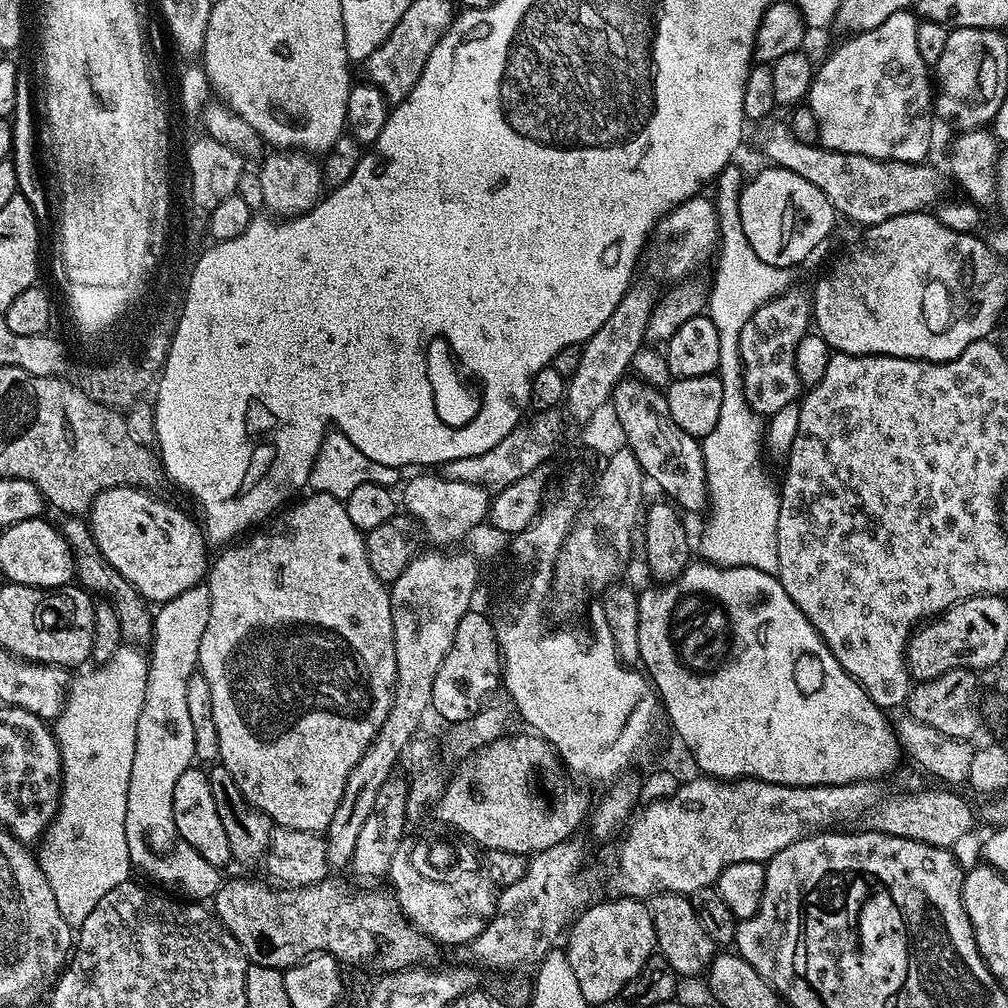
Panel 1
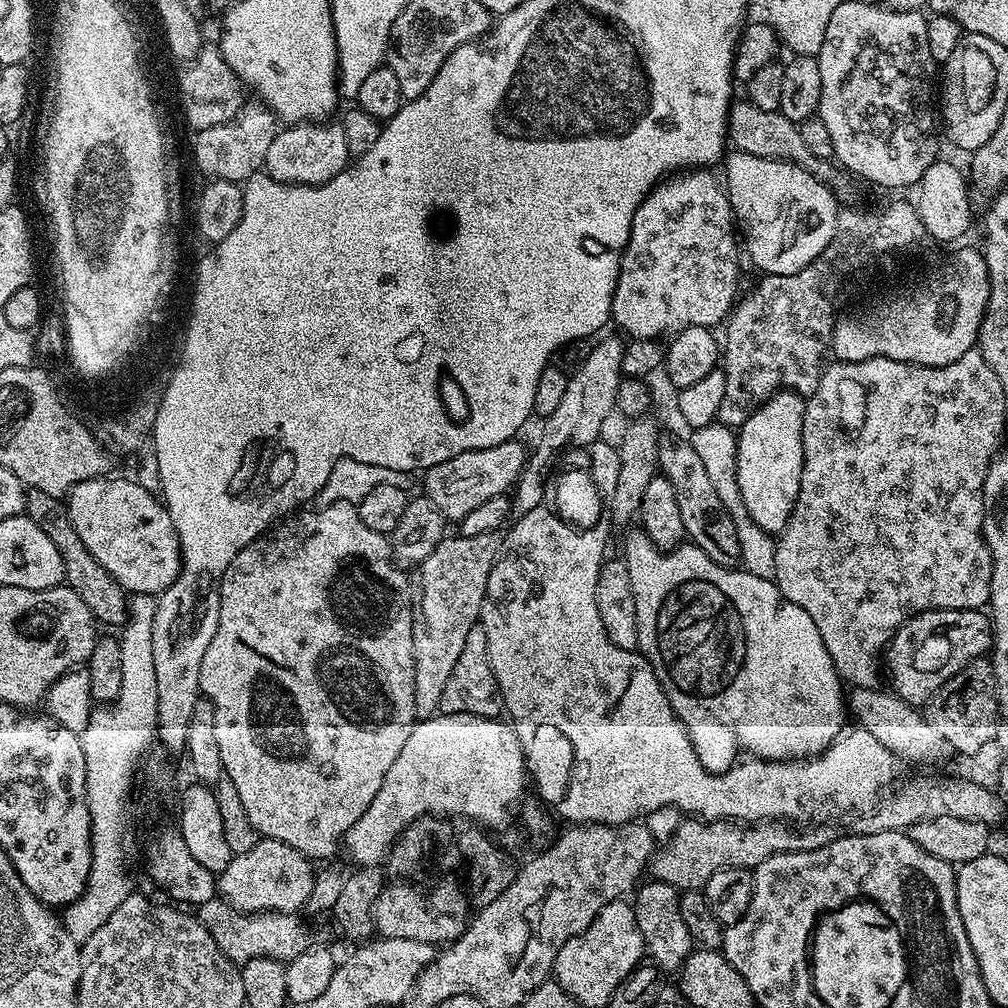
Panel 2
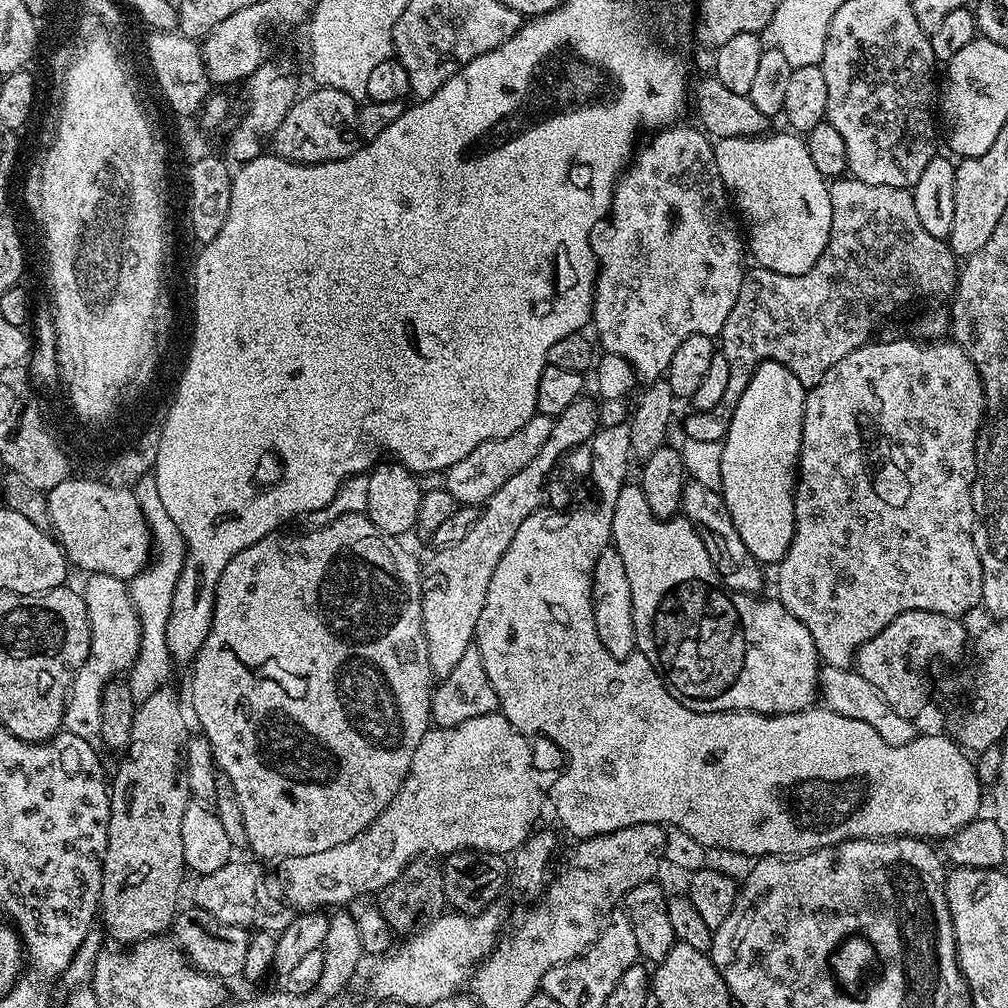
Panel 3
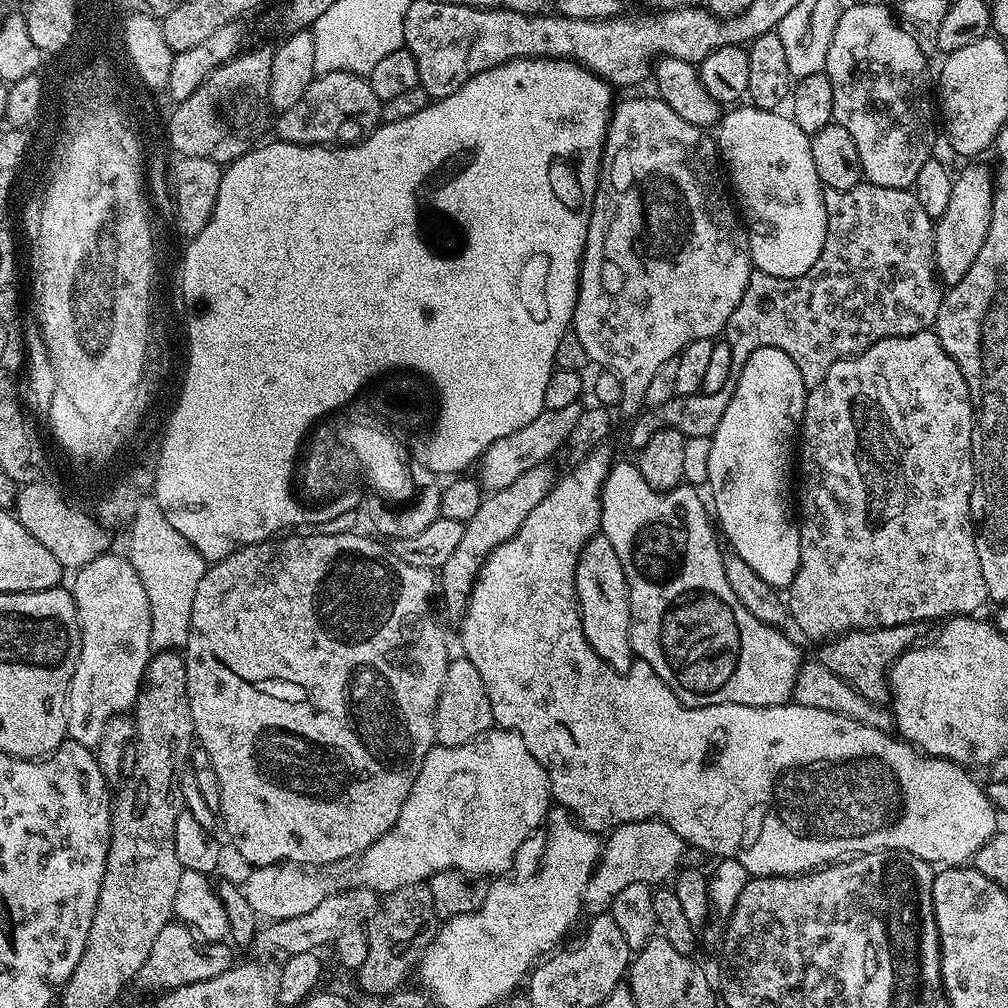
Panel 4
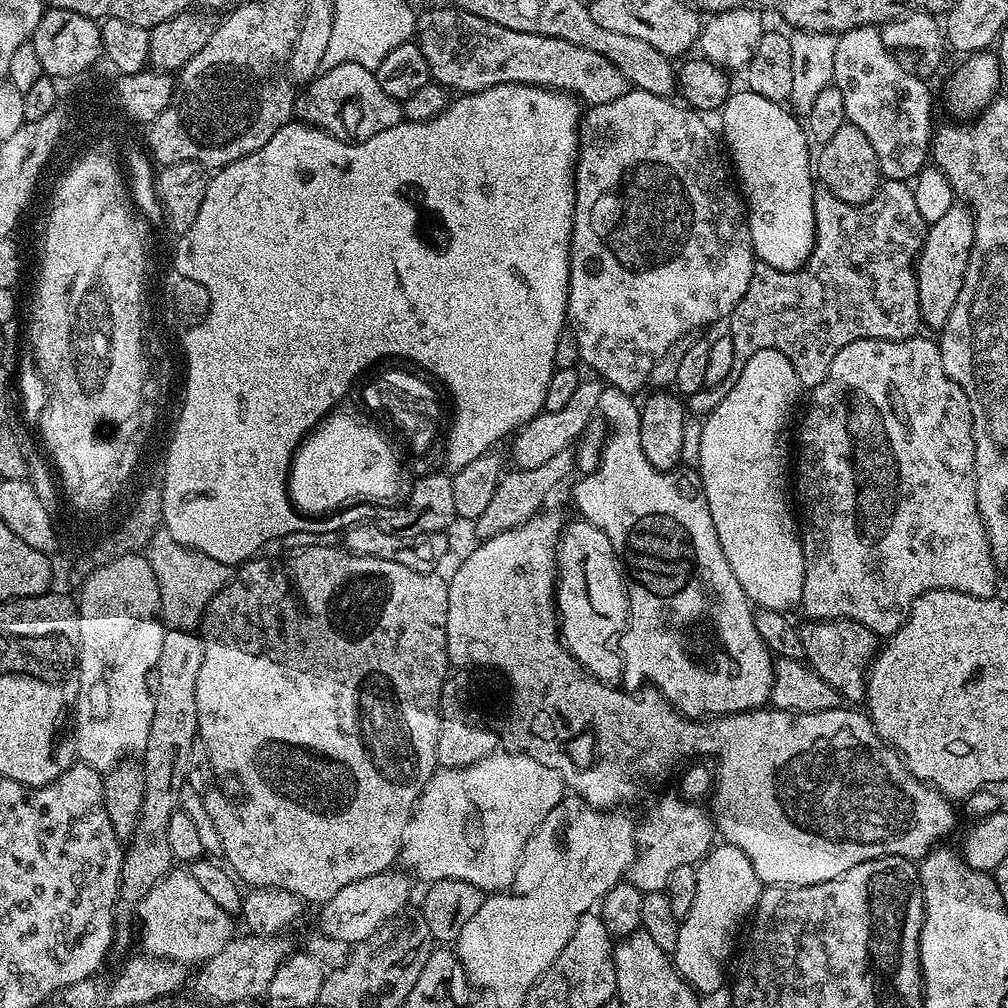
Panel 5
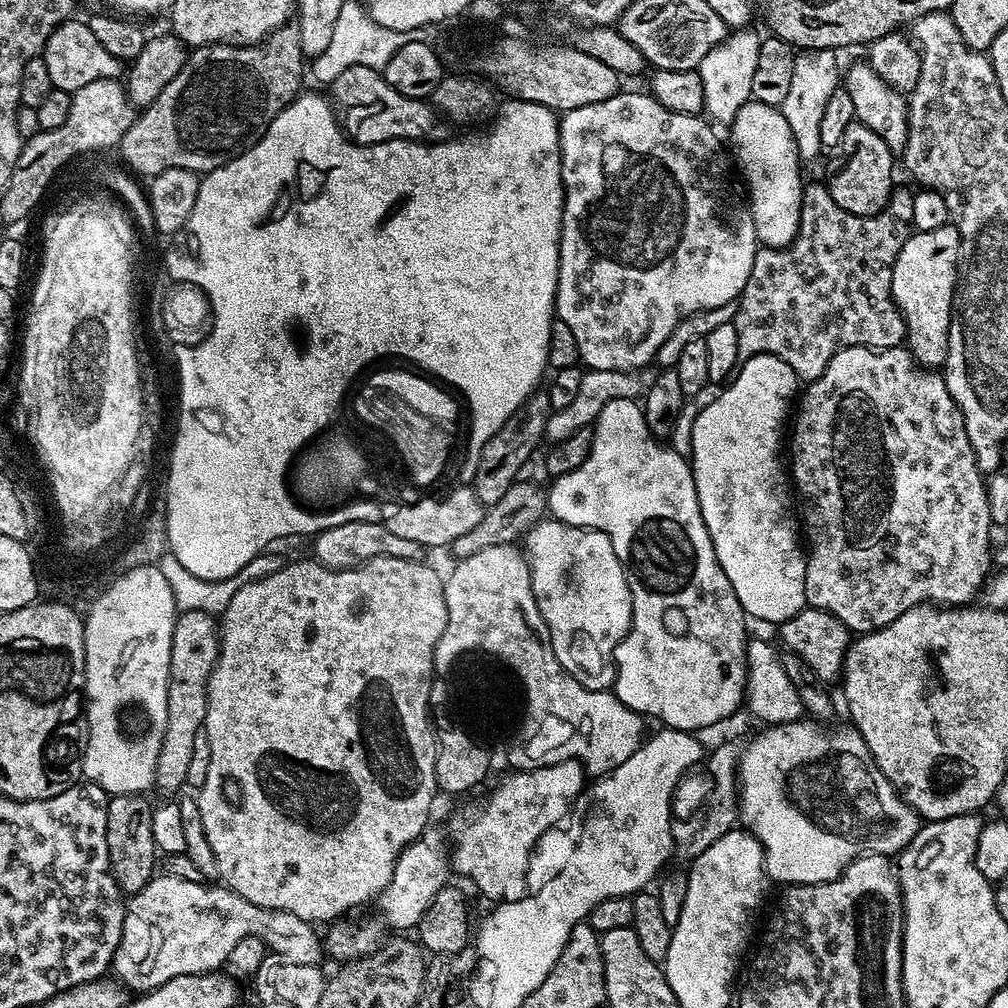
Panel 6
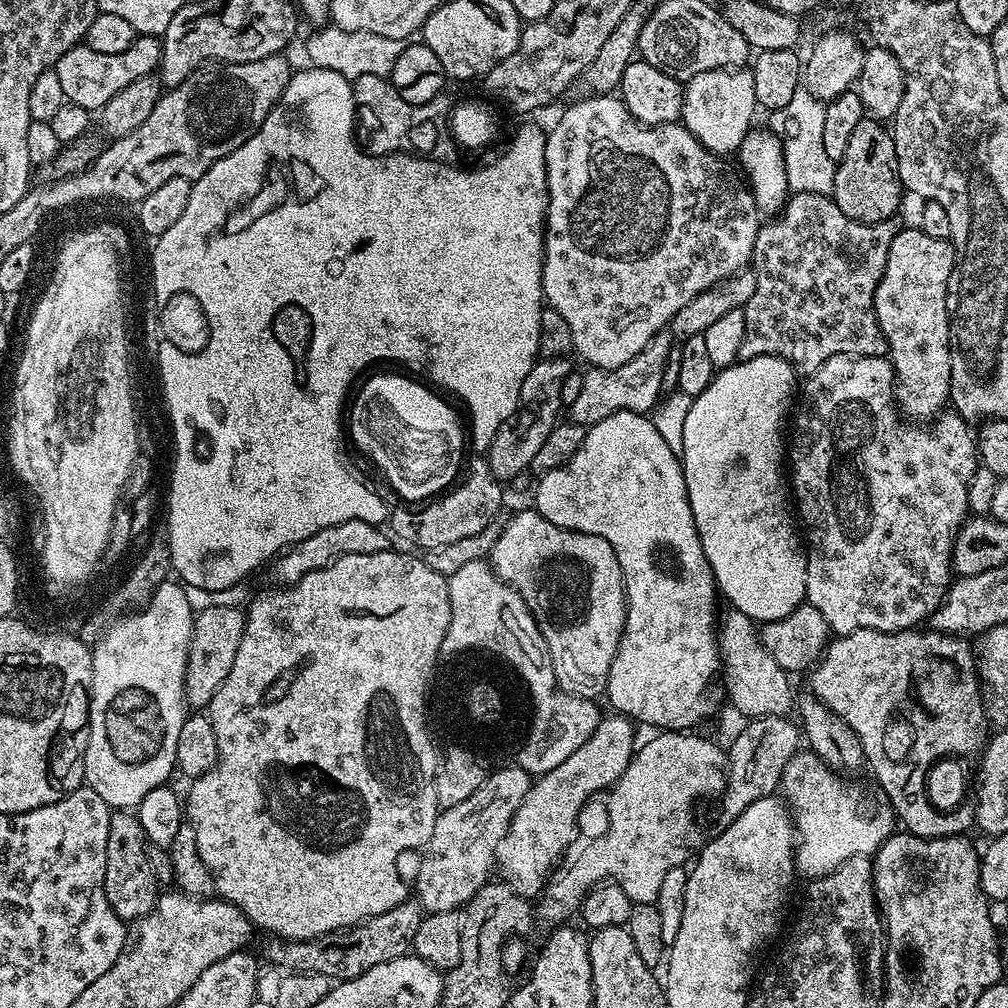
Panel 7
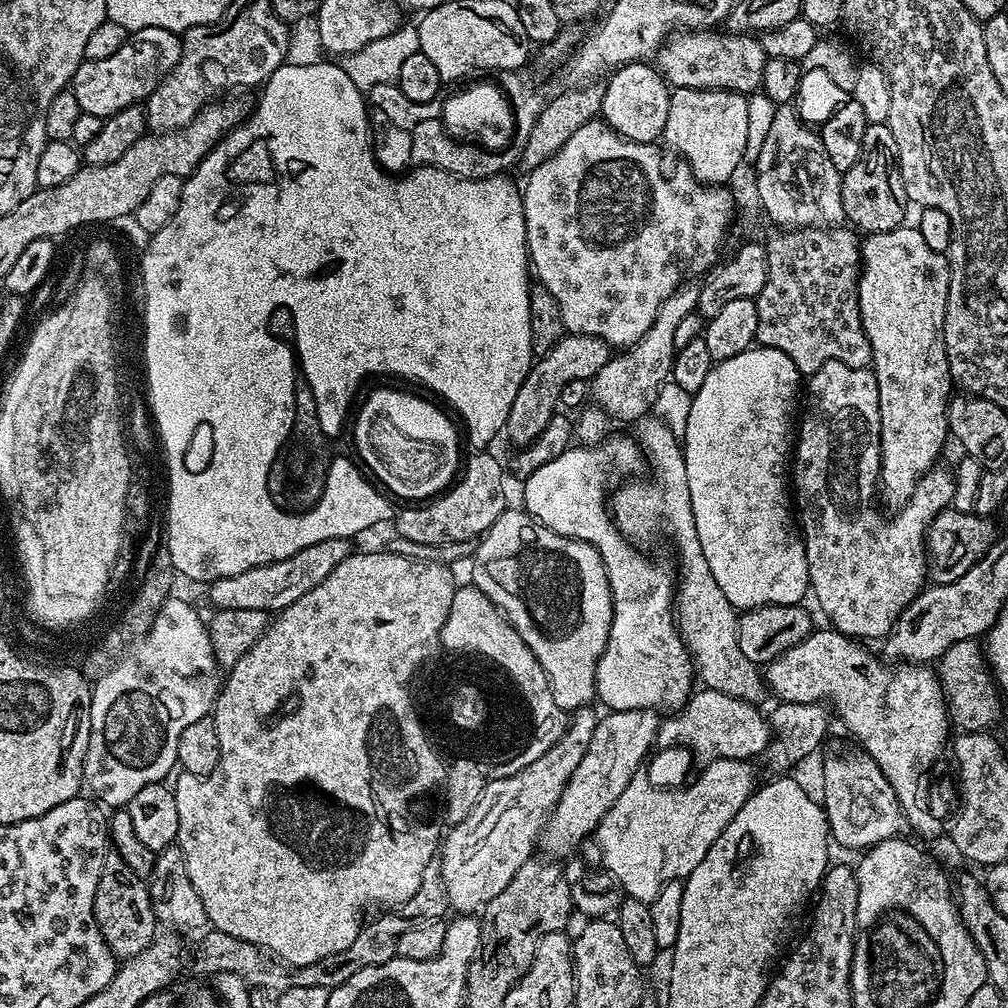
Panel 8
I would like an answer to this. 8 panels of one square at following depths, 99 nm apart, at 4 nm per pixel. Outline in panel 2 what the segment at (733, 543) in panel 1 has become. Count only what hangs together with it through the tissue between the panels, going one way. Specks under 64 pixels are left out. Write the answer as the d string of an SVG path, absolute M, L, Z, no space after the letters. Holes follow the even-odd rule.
M722 423L708 424L705 428L695 429L690 437L691 446L702 463L706 466L707 477L711 479L711 485L718 490L726 510L737 524L738 546L740 547L740 561L743 571L750 574L758 574L758 578L772 580L776 574L776 540L769 533L764 532L749 518L744 508L744 503L738 490L738 478L736 477L736 437L733 429L727 428Z

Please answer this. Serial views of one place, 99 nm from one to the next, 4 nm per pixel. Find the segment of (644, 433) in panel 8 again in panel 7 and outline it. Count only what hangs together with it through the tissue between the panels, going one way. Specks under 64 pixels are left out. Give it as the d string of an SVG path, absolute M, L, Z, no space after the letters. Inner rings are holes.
M735 610L723 613L718 624L722 683L727 703L733 704L744 718L757 716L788 716L794 708L794 687L789 673L784 671L768 651L760 645L757 625L747 616Z

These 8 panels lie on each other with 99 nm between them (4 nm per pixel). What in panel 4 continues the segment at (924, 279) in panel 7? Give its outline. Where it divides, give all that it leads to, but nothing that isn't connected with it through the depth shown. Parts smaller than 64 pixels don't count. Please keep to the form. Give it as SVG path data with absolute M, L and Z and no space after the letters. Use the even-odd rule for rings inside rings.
M972 162L953 179L950 190L950 202L946 205L946 214L942 214L934 224L934 258L936 259L936 275L945 285L951 286L966 278L966 270L978 258L978 250L982 250L982 242L986 242L986 234L990 230L990 214L992 213L992 186L994 176L982 165Z

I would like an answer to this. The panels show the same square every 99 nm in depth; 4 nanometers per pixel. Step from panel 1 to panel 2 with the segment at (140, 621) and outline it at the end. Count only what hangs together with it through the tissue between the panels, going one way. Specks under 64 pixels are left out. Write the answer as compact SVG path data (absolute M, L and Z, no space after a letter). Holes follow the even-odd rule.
M28 488L25 493L24 512L57 547L62 557L65 583L74 590L74 594L78 594L78 598L82 598L82 602L86 602L92 617L101 625L123 625L128 619L129 593L124 591L124 587L83 545L82 538L78 537L78 532L70 522L67 505L59 497L46 491Z

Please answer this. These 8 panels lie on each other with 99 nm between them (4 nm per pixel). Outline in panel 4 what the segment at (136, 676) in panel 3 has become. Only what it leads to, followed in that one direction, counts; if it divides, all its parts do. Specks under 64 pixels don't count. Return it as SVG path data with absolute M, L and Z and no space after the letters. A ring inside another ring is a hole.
M148 494L138 505L141 508L130 519L132 533L128 536L126 556L138 578L142 578L142 586L146 586L146 596L150 598L152 646L156 650L180 650L188 643L194 590L198 590L198 582L202 582L206 561L189 540L182 538L182 534L170 526L155 495Z

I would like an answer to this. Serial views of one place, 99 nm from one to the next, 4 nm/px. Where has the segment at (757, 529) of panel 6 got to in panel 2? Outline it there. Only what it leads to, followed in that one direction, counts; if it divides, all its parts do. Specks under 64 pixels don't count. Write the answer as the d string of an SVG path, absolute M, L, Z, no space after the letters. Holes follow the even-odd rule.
M781 390L746 418L736 437L736 477L748 516L769 534L784 531L802 482L802 418L805 397Z

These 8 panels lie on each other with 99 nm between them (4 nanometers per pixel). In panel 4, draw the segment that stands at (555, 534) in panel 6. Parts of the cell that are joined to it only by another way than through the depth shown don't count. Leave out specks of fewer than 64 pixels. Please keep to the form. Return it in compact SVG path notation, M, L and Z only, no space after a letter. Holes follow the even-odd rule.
M602 534L592 537L592 540L580 552L576 567L576 605L580 608L582 630L586 634L586 642L615 672L626 673L633 662L632 647L630 646L630 598L626 574L622 570L622 562L618 562L618 553L610 546L610 538Z

